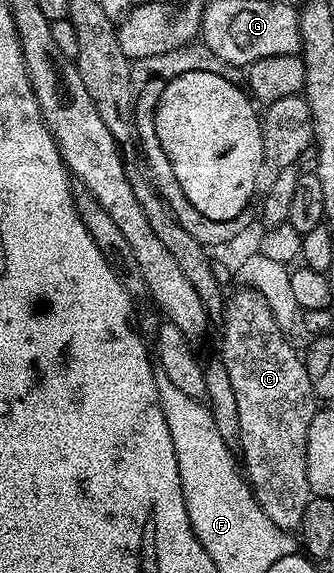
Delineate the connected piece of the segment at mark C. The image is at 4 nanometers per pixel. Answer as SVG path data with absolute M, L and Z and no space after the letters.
M249 289L239 290L227 296L222 311L224 340L221 341L218 350L218 355L224 359L226 370L230 373L238 405L238 418L241 422L238 451L242 456L246 478L262 513L266 513L266 517L274 521L279 531L292 533L299 528L302 513L306 513L306 505L314 497L310 481L306 477L306 433L310 430L310 421L314 421L318 400L310 385L310 377L306 373L301 352L296 352L292 348L292 339L278 327L270 306L258 292Z

